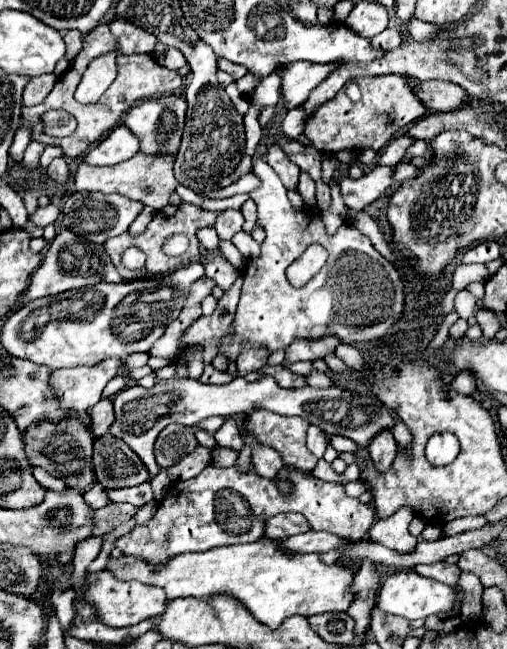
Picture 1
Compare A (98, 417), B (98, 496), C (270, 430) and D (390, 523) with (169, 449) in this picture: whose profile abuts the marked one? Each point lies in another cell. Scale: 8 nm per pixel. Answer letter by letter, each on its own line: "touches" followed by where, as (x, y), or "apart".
A: apart
B: apart
C: apart
D: apart

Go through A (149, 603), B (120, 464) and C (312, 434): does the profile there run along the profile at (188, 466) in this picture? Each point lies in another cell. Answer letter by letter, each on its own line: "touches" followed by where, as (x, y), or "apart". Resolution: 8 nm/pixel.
A: apart
B: apart
C: apart

